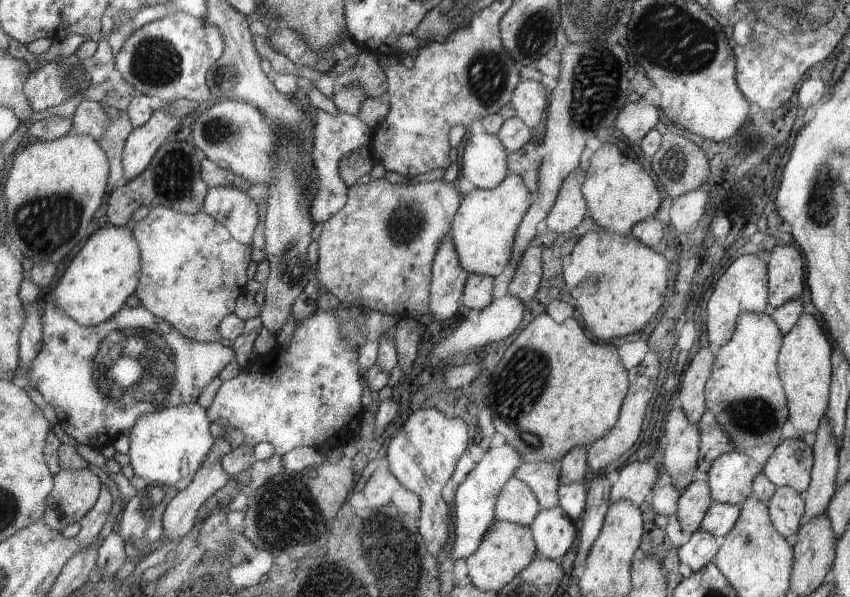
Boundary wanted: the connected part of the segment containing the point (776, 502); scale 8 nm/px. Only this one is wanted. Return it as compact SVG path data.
M783 486L773 492L769 500L769 518L781 536L787 538L799 530L801 514L805 514L803 502L805 500L801 500L797 490L793 488Z

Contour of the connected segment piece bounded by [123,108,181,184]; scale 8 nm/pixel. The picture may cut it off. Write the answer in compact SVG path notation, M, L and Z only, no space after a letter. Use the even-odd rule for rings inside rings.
M157 108L153 118L145 126L133 130L133 134L127 138L125 156L123 156L127 184L139 178L149 168L159 148L165 146L169 136L177 130L179 122L181 118L171 116L165 108L163 110Z

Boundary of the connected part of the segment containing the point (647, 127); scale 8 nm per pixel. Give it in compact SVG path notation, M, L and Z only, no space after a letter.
M643 102L627 104L621 110L621 116L615 124L615 128L633 144L641 144L643 138L647 138L649 132L657 126L661 114L659 114L659 104L647 106Z

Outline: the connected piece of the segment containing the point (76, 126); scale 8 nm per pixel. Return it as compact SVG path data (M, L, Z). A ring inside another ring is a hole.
M83 100L75 112L73 118L73 130L77 134L89 134L95 136L97 140L103 138L109 126L109 116L105 114L101 102L95 100Z

